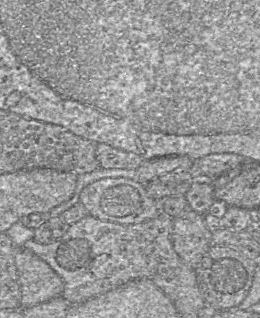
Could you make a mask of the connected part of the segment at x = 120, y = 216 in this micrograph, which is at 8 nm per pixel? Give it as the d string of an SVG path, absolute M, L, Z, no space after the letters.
M103 178L87 185L80 194L80 203L89 215L119 224L138 224L161 213L160 202L147 194L145 184L127 178Z

